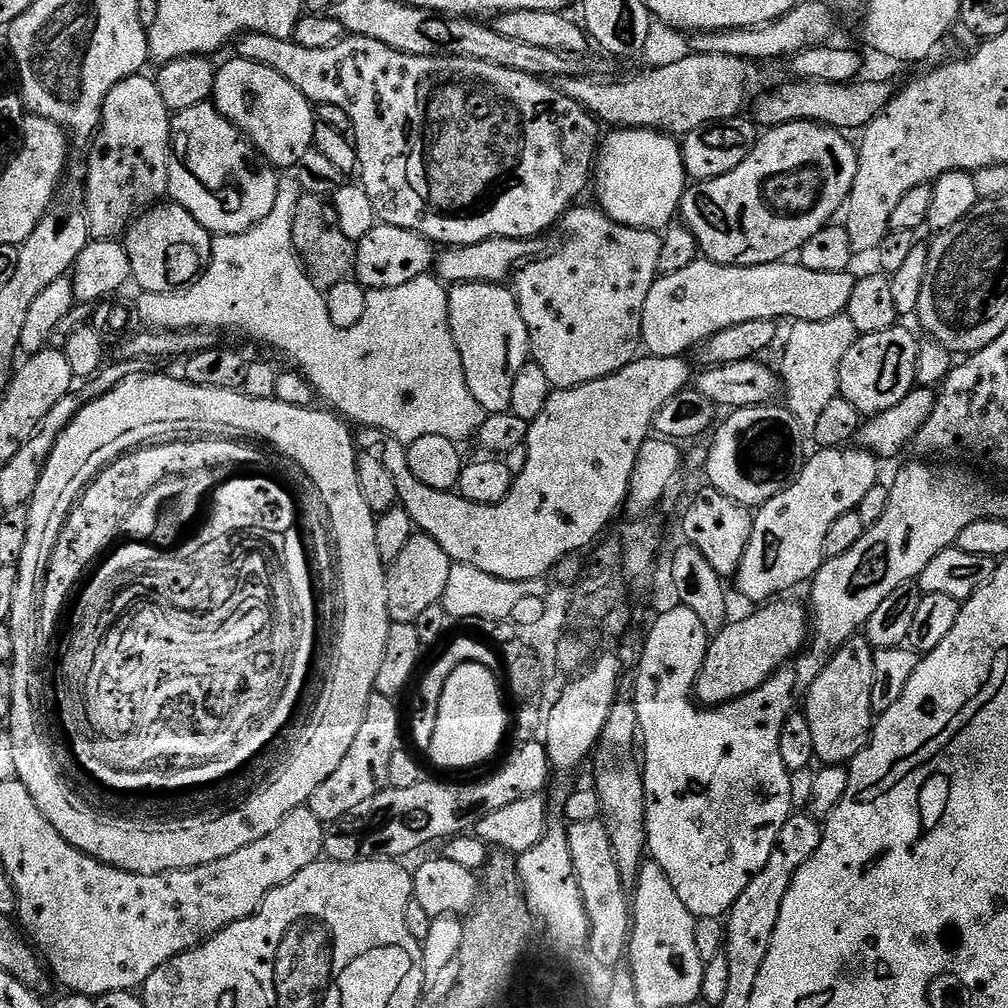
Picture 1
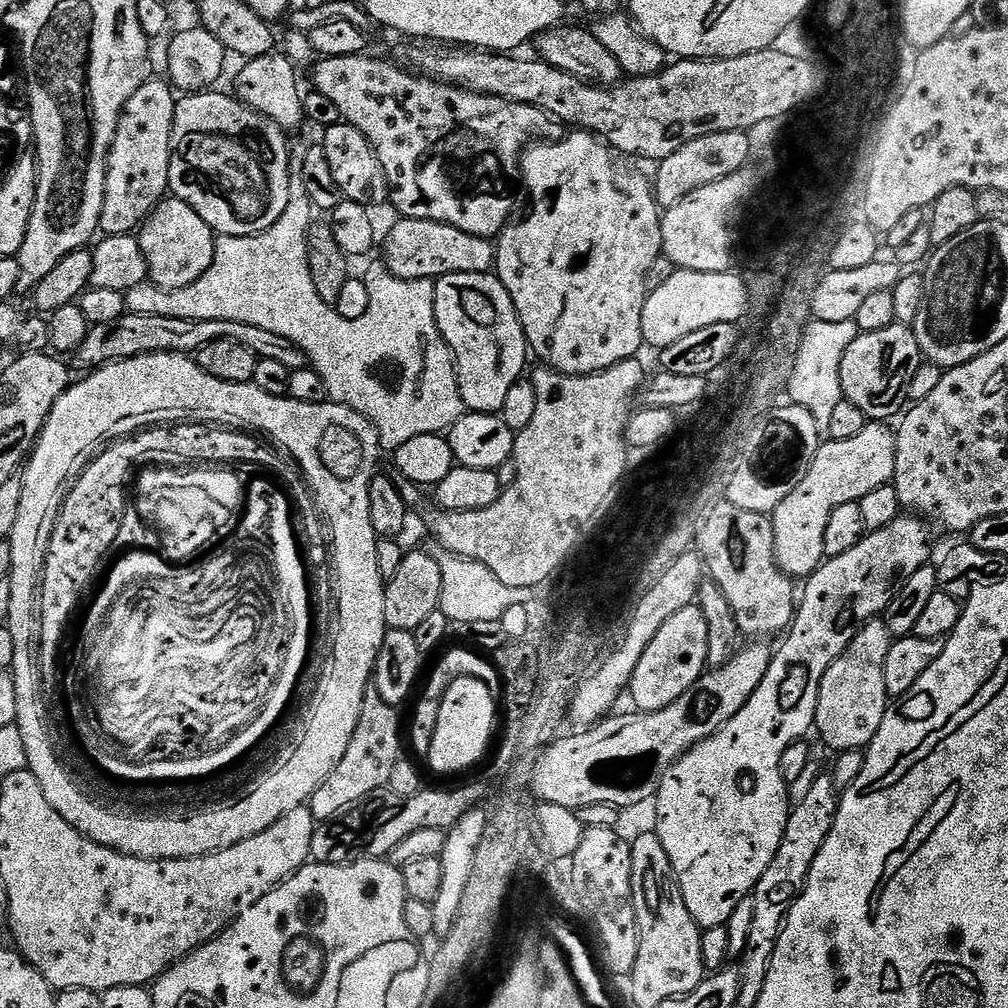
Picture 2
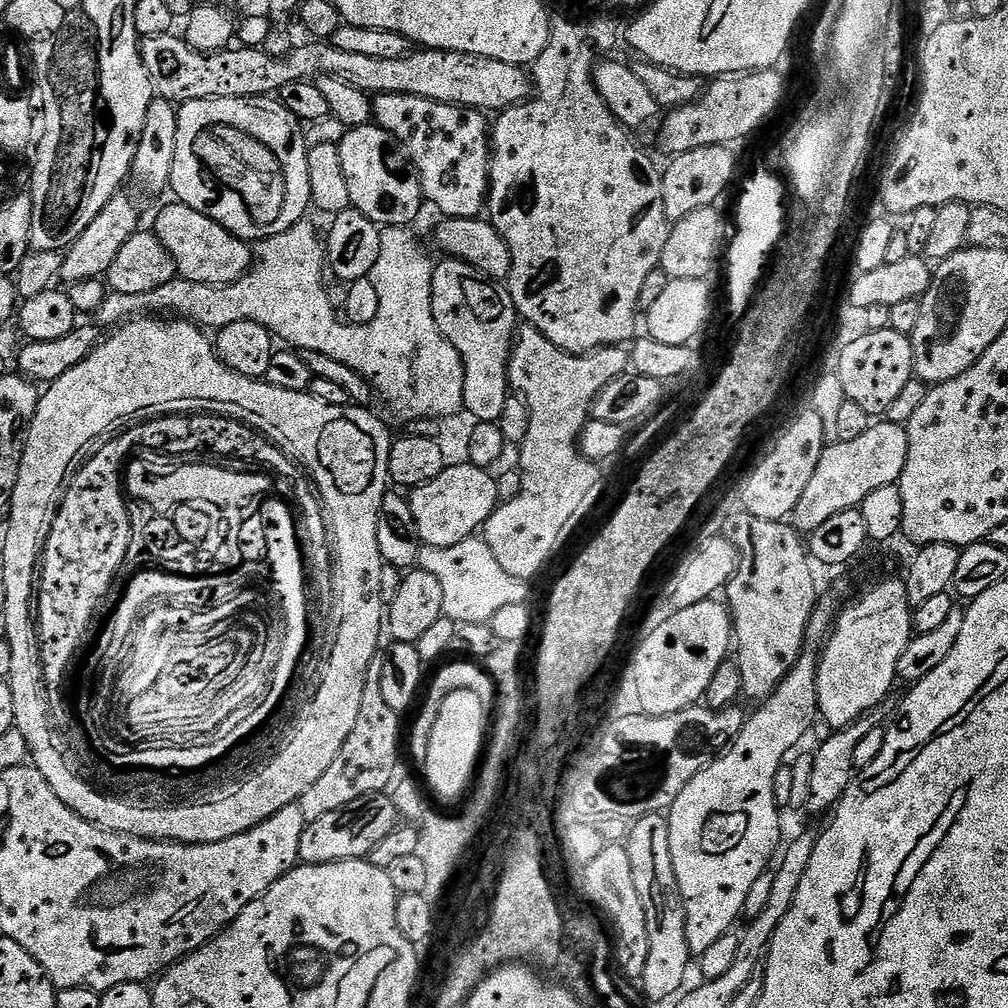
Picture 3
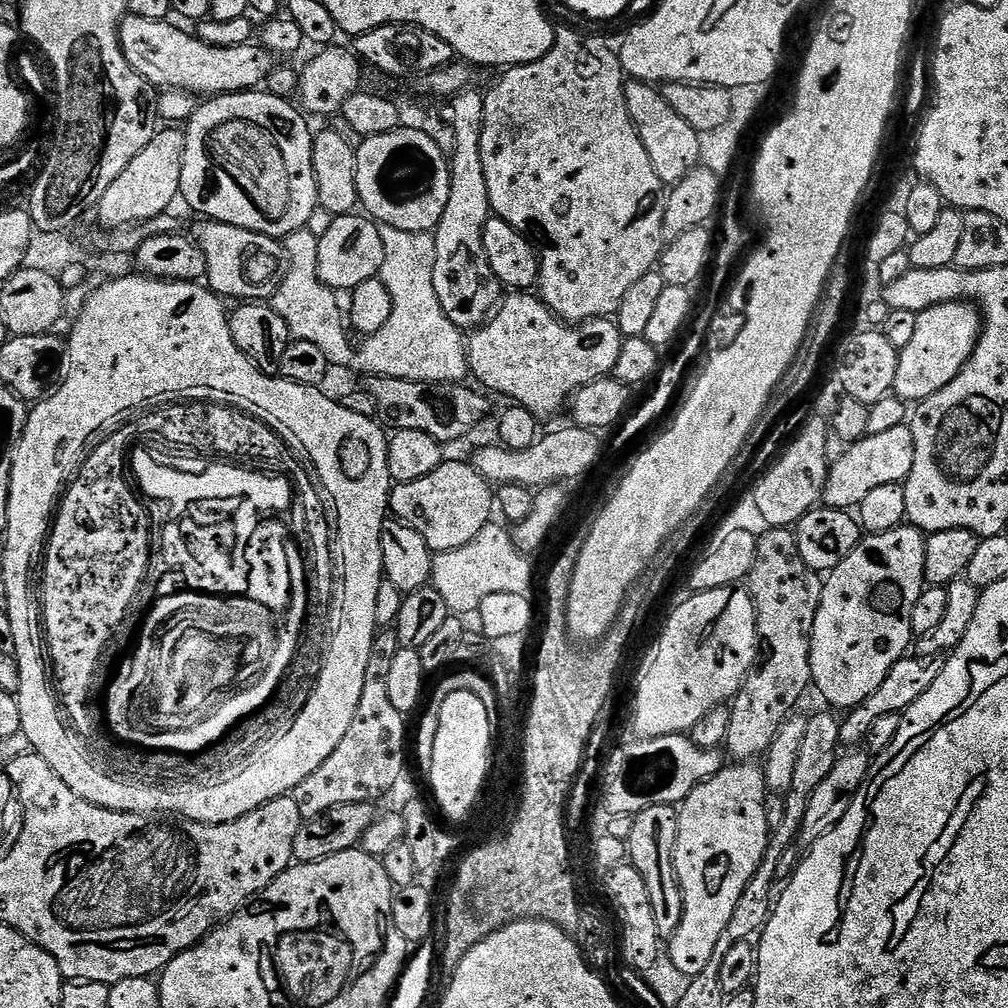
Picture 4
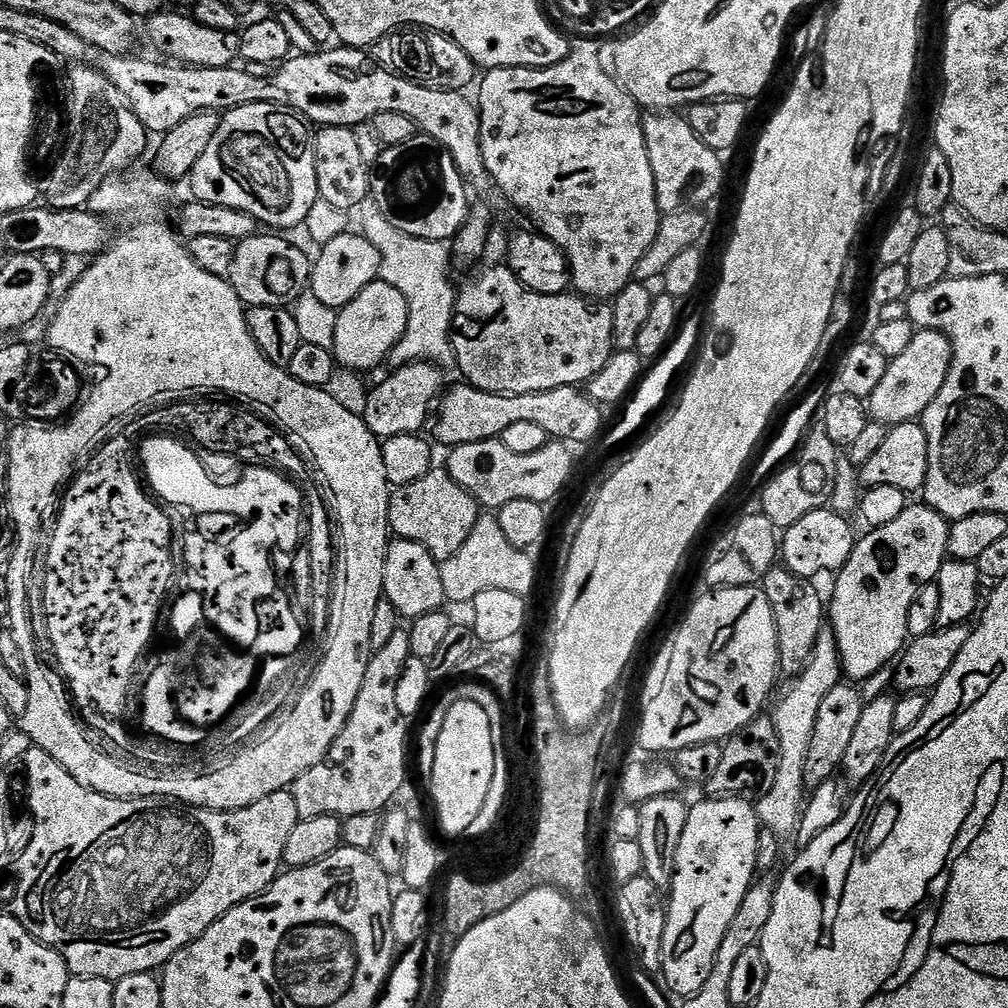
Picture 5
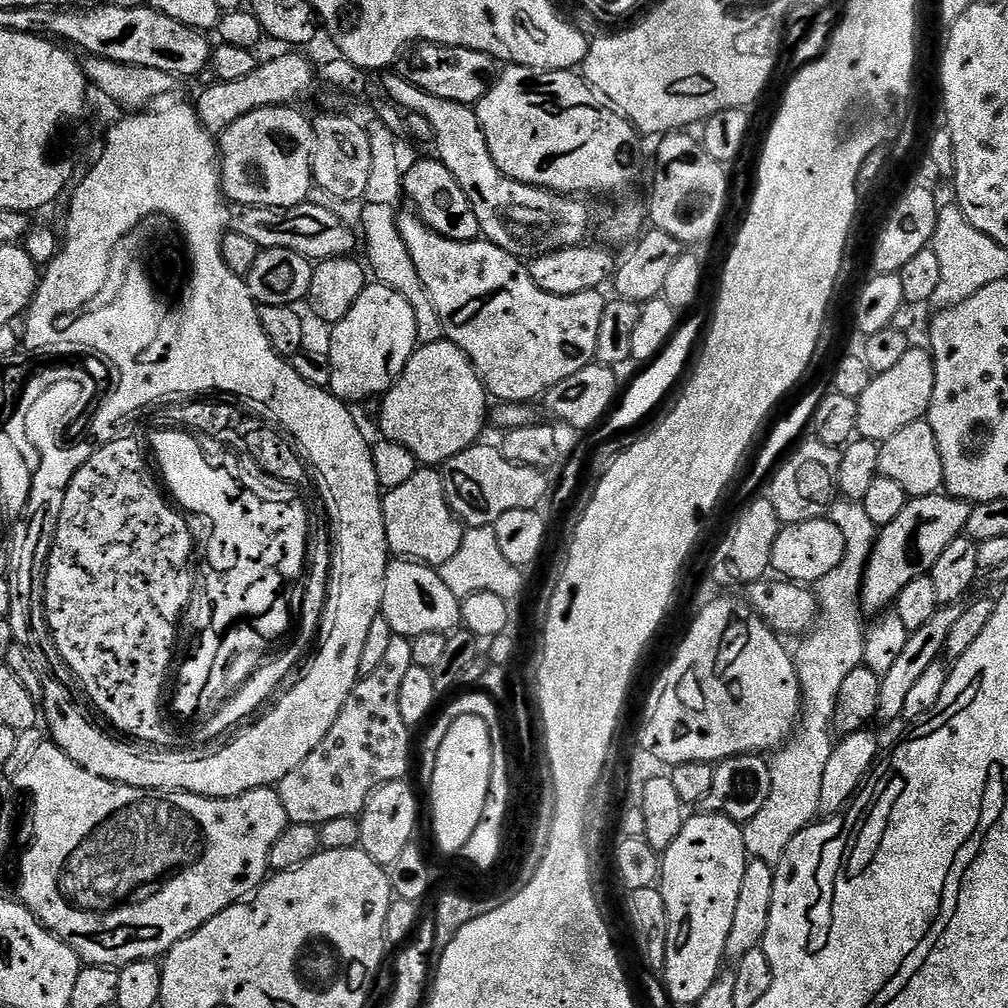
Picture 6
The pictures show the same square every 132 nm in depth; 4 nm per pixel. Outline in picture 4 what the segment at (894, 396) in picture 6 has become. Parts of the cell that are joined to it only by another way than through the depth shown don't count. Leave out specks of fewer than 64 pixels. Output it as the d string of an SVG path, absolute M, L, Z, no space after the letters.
M955 300L949 304L939 304L918 315L918 327L912 341L899 349L898 378L894 378L893 393L905 402L919 402L938 394L942 386L954 382L954 378L964 369L966 362L974 354L976 343L980 341L982 317L971 303Z

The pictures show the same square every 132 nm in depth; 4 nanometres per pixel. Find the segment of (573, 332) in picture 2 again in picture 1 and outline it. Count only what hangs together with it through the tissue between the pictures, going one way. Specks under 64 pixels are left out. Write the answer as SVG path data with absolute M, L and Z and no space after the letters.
M593 206L593 208L580 207L573 207L564 215L562 221L564 241L549 256L544 256L541 260L534 261L535 259L533 259L531 262L525 263L514 276L514 281L516 280L514 291L516 293L516 300L520 304L520 313L526 322L531 359L538 366L542 366L542 370L546 370L546 378L550 378L553 389L573 388L574 386L582 386L586 382L594 382L598 378L606 378L610 374L622 370L626 365L631 364L633 360L637 359L638 353L642 348L642 341L640 339L642 334L642 306L646 306L646 294L650 294L650 286L654 286L660 271L658 266L660 236L655 231L631 228L628 225L619 224L616 221L612 221L605 212L596 206Z

